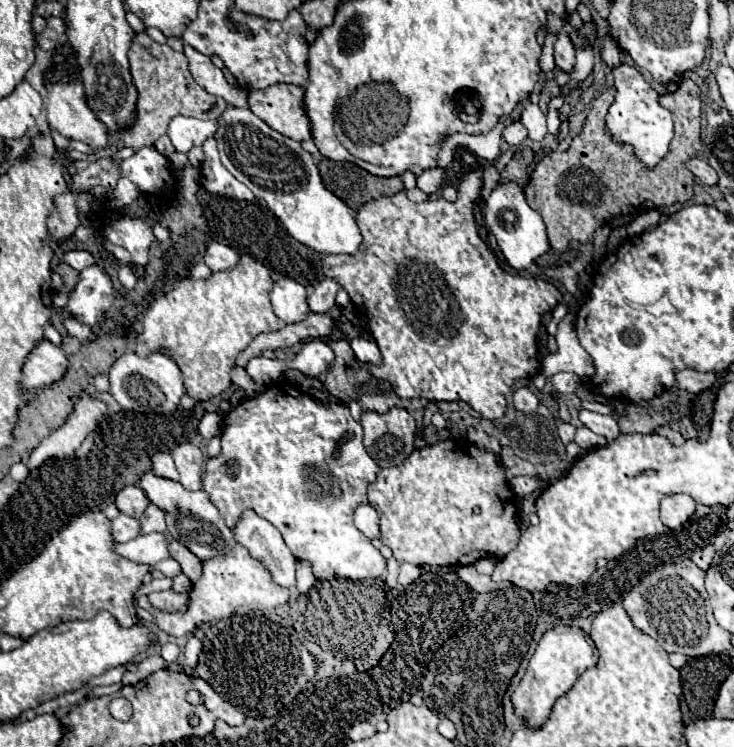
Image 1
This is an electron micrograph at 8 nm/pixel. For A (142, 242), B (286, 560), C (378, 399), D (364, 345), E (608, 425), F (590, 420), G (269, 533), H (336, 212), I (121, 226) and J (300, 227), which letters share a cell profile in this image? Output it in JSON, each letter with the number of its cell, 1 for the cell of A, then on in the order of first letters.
{"A":1,"B":2,"C":3,"D":4,"E":5,"F":5,"G":2,"H":6,"I":1,"J":6}

